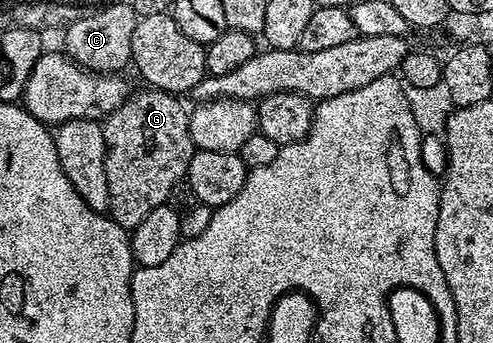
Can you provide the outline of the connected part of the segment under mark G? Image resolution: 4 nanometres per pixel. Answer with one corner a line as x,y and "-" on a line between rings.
146,87
145,92
134,91
123,101
109,116
104,117
100,121
103,130
103,138
105,139
105,169
107,170
107,194
109,195
108,217
113,221
116,227
122,230
132,230
139,226
139,222
143,222
143,218
147,218
147,214
151,214
151,210
155,210
159,206
169,204
169,195
171,190
180,181
186,179
189,171
189,163
195,151
191,142
191,130
189,129
189,113
188,107
184,108
180,104
178,97
171,92
161,92
157,88

